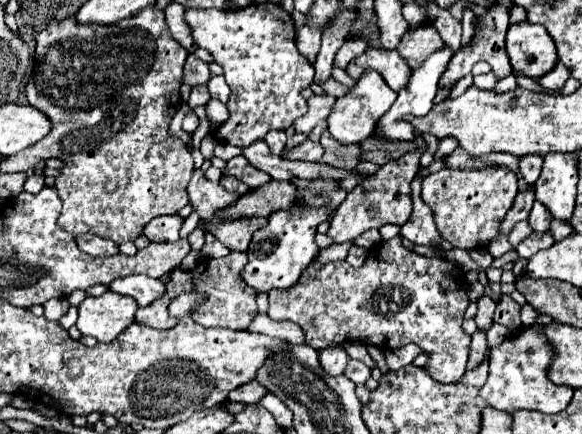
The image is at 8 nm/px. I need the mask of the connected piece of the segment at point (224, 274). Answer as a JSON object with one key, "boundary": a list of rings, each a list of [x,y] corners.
{"boundary":[[[230,253],[230,255],[220,257],[220,259],[206,257],[194,269],[188,269],[188,271],[178,267],[172,273],[162,275],[160,281],[164,283],[166,293],[162,297],[158,297],[156,301],[152,301],[150,305],[140,307],[138,313],[136,313],[136,323],[148,325],[148,327],[154,327],[154,329],[162,329],[162,331],[174,327],[178,321],[166,313],[168,303],[174,297],[178,297],[178,293],[196,289],[196,291],[202,291],[202,294],[207,297],[192,313],[192,318],[195,322],[203,327],[246,329],[252,323],[252,319],[256,317],[256,313],[258,313],[258,309],[256,309],[256,295],[258,293],[252,287],[246,287],[246,283],[242,283],[242,277],[240,277],[240,271],[244,269],[246,263],[248,263],[246,253]]]}

